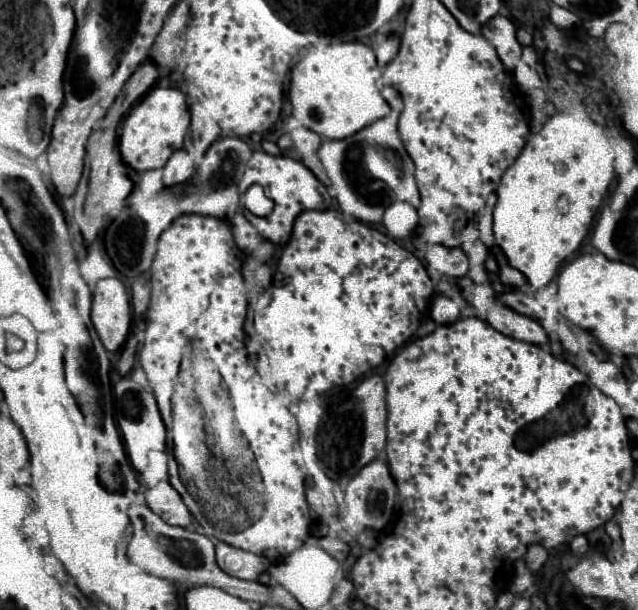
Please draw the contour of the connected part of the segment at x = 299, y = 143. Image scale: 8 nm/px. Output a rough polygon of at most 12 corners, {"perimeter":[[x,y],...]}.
{"perimeter":[[305,127],[293,129],[295,151],[321,183],[329,177],[317,157],[321,137]]}

